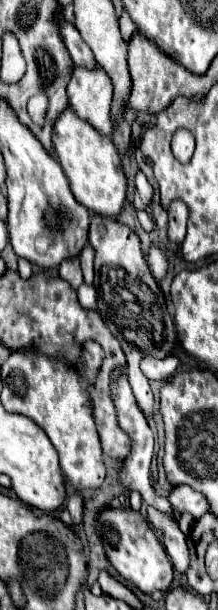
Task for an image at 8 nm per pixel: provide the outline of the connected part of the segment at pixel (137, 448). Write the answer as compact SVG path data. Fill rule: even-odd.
M114 372L112 396L114 396L114 402L116 402L116 412L118 412L120 426L128 432L128 436L130 436L130 440L132 440L132 450L130 450L128 458L124 460L124 464L122 464L118 482L122 486L130 486L130 491L138 492L144 502L152 502L158 511L171 514L173 509L172 506L170 506L170 502L168 502L166 498L162 498L162 496L156 496L154 490L152 490L150 467L152 462L152 448L154 448L154 436L152 436L152 430L150 430L150 426L148 426L148 422L146 422L146 416L144 416L144 414L140 412L140 408L136 406L136 400L134 400L134 394L130 392L130 384L128 384L128 380L126 380L126 374Z

